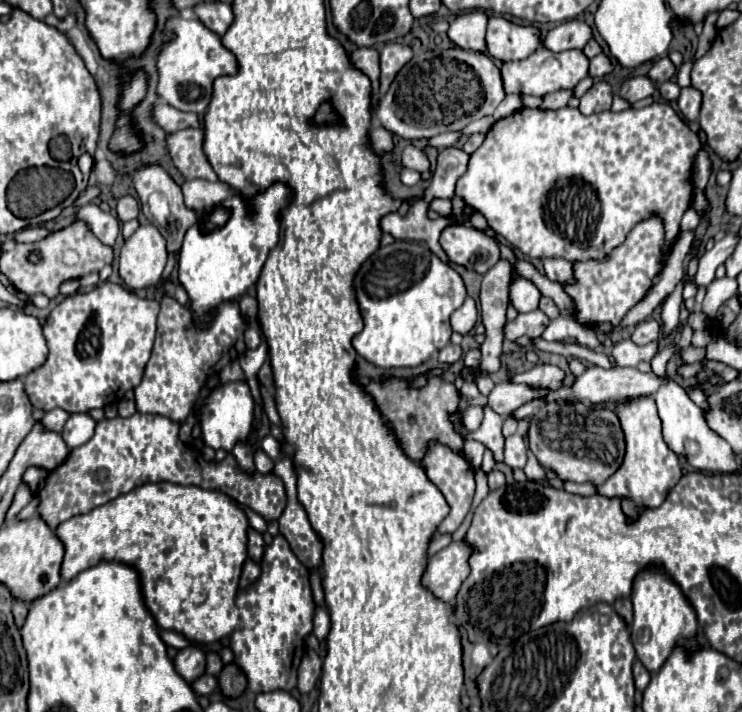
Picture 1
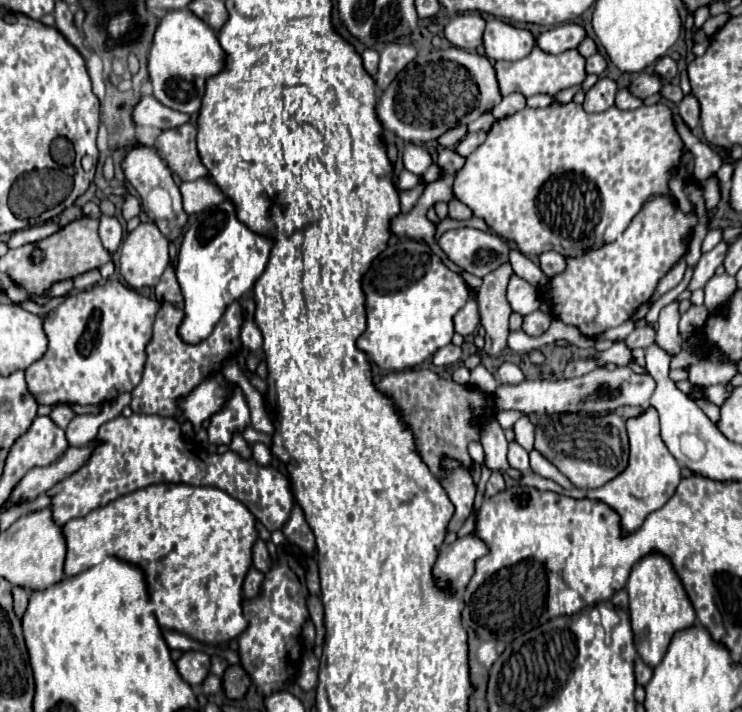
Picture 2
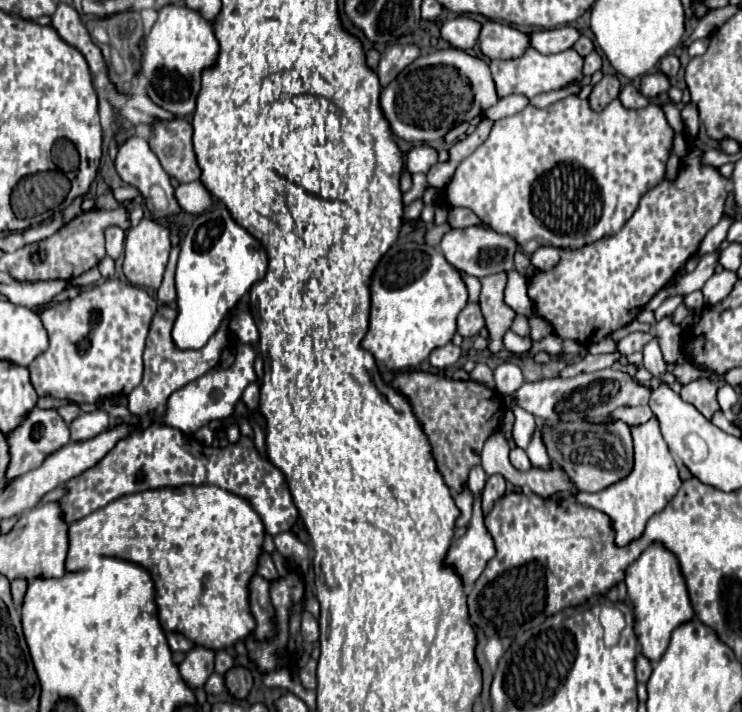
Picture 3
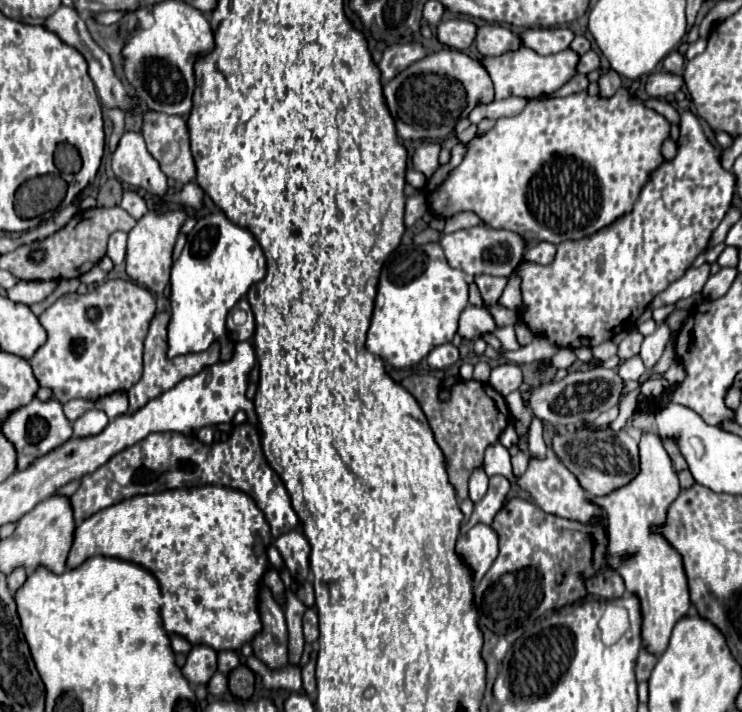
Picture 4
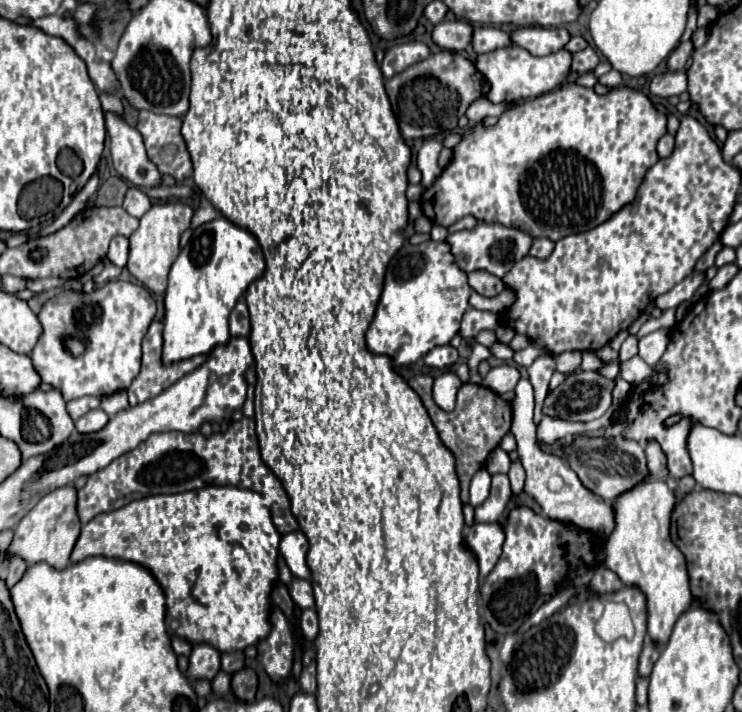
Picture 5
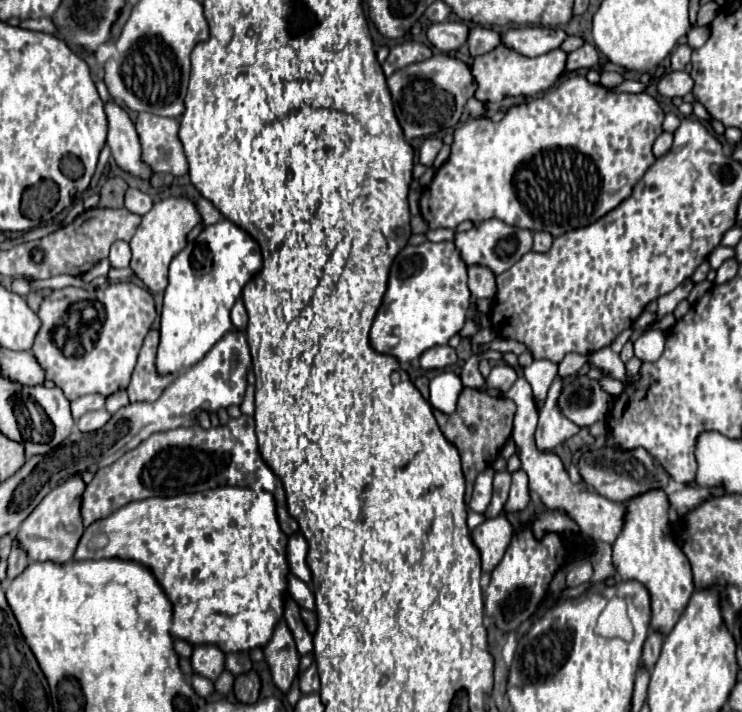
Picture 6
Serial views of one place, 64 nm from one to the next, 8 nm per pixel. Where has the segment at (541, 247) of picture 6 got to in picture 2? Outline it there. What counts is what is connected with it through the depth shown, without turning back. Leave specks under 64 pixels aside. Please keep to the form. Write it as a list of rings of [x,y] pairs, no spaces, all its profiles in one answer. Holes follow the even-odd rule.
[[[544,252],[540,254],[540,268],[548,278],[554,278],[566,270],[566,258],[558,252]]]

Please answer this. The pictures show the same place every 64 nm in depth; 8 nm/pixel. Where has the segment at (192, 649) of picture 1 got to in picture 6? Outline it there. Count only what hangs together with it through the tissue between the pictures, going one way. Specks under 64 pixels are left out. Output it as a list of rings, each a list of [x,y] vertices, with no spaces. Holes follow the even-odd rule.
[[[212,644],[194,646],[190,662],[194,674],[200,674],[212,682],[224,672],[224,652]]]

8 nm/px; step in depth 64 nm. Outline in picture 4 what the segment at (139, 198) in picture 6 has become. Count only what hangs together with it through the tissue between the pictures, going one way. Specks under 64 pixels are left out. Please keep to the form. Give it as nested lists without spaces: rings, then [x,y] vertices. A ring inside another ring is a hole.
[[[126,190],[124,196],[122,196],[122,208],[134,218],[134,220],[140,220],[144,214],[146,214],[146,202],[144,198],[140,198],[134,190]]]

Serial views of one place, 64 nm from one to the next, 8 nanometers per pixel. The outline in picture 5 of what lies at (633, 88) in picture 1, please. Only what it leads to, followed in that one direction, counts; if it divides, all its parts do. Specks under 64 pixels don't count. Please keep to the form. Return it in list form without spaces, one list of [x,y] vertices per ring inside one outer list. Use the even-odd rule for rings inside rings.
[[[664,72],[656,74],[650,80],[650,94],[660,96],[660,98],[670,98],[670,96],[680,96],[686,92],[688,80],[684,72]]]

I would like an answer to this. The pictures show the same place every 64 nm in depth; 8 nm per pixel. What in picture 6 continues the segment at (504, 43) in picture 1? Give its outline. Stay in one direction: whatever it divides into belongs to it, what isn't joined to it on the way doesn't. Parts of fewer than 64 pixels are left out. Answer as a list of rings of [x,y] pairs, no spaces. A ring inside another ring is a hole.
[[[474,26],[470,28],[470,36],[468,36],[468,46],[470,46],[470,54],[472,56],[480,56],[486,54],[490,50],[494,50],[496,46],[502,44],[502,38],[496,30],[492,28],[482,28],[482,26]]]

